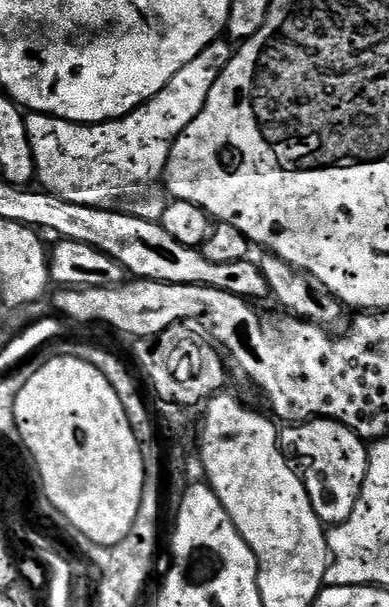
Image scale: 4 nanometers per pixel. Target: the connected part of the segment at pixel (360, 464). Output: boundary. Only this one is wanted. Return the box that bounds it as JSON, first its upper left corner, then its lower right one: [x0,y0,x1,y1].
[279,417,370,526]

